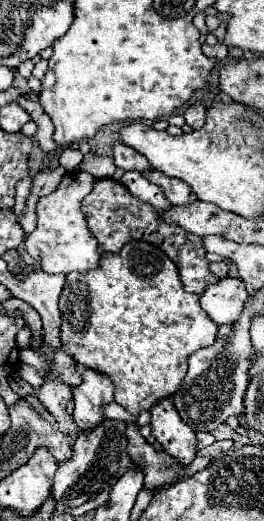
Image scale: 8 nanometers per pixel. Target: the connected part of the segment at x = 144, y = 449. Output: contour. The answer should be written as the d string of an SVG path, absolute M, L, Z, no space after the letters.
M133 422L127 424L127 454L131 458L131 466L145 474L143 488L149 490L157 490L159 486L177 480L183 472L183 466L179 466L169 454L157 452L139 434L139 426Z

